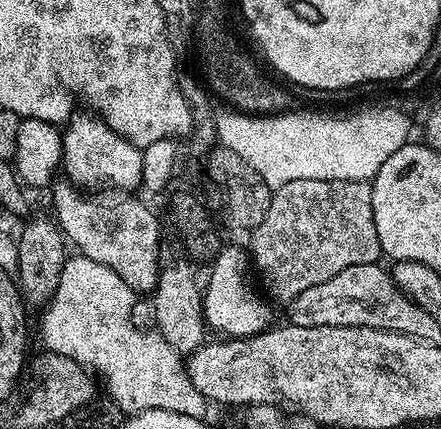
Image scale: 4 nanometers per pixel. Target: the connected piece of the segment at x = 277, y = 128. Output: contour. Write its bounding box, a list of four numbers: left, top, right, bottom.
[216,107,411,185]

